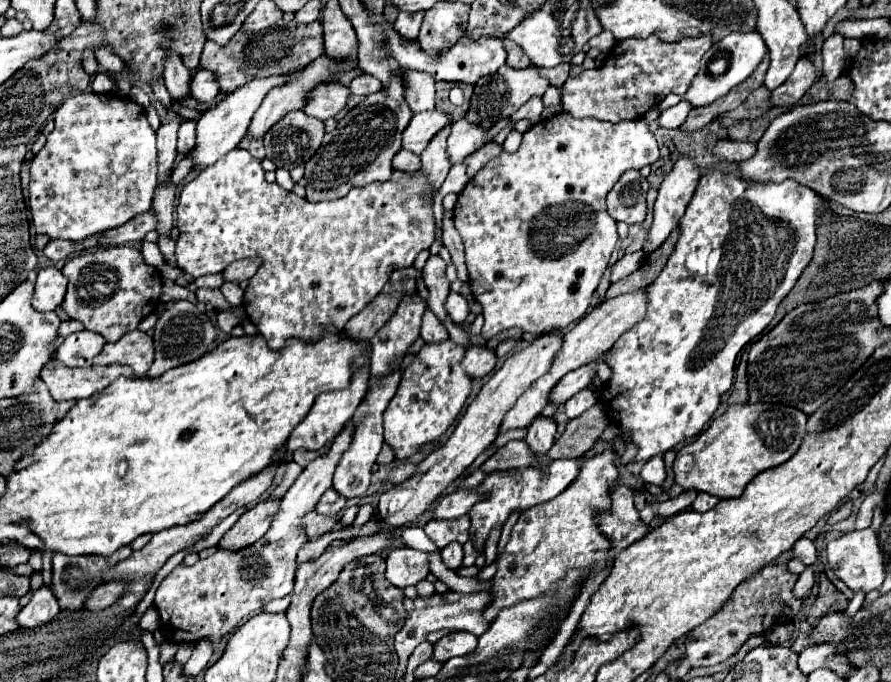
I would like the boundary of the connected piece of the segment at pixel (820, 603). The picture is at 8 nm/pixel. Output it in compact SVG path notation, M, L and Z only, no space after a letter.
M822 573L822 575L820 575L820 593L818 593L816 603L814 603L812 609L810 609L808 619L812 621L812 625L816 625L818 619L824 617L828 611L846 611L846 605L848 605L848 599L846 599L846 597L830 583L830 579Z

